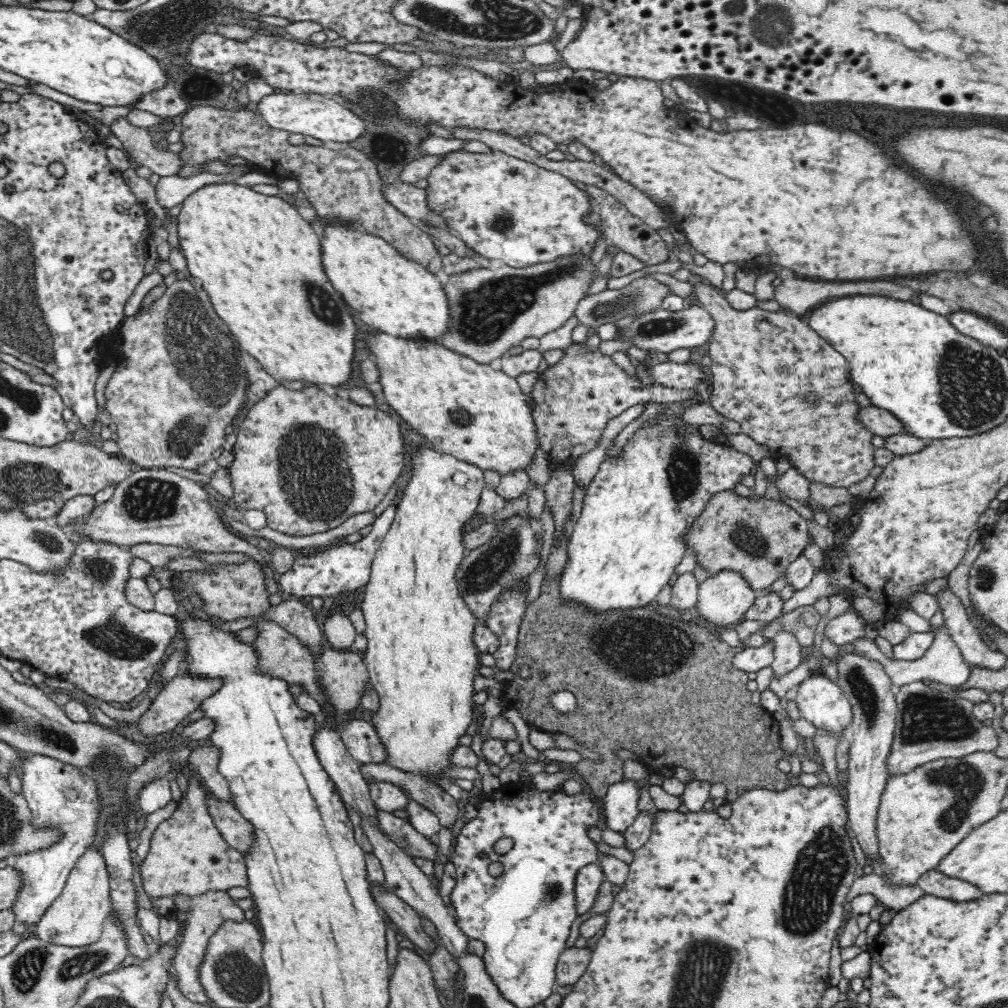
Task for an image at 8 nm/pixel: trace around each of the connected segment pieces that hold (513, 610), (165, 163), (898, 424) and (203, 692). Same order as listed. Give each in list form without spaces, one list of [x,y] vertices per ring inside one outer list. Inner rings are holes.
[[[528,576],[514,580],[510,587],[496,596],[484,620],[484,624],[500,639],[498,650],[493,652],[500,670],[510,670],[516,658],[519,630],[528,608],[527,595]]]
[[[120,117],[110,129],[121,140],[122,150],[131,160],[147,166],[154,174],[172,176],[180,170],[182,159],[178,153],[155,148],[153,135],[147,129],[132,126],[126,117]]]
[[[878,406],[861,407],[860,421],[872,435],[890,437],[896,434],[906,433],[906,425],[889,410]]]
[[[183,669],[168,681],[148,710],[139,718],[139,729],[142,734],[164,734],[175,730],[188,717],[190,712],[214,696],[225,680],[220,678],[200,678],[185,672]]]

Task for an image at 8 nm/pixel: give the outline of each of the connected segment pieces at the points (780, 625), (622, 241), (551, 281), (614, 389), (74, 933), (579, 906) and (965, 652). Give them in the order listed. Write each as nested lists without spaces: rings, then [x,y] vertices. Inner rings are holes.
[[[806,605],[804,608],[795,608],[783,612],[770,622],[763,622],[760,626],[760,634],[764,639],[773,639],[780,631],[792,633],[801,646],[814,646],[814,631],[821,619],[820,614],[813,605]]]
[[[594,186],[587,187],[588,192],[597,200],[596,206],[598,206],[602,219],[601,228],[609,244],[613,244],[617,250],[623,250],[638,257],[646,266],[662,264],[672,257],[671,249],[666,245],[666,241],[651,226],[646,225],[639,217],[634,217],[624,205],[618,203],[605,190]]]
[[[576,252],[564,254],[550,262],[542,262],[526,268],[502,266],[490,270],[488,268],[474,269],[463,273],[449,275],[449,280],[443,286],[449,300],[450,328],[443,336],[441,344],[448,350],[480,363],[488,364],[492,358],[503,356],[508,348],[520,345],[520,340],[528,336],[540,338],[552,330],[564,326],[574,315],[577,304],[588,295],[588,289],[593,283],[594,275],[599,274],[597,264],[592,261],[592,252]]]
[[[573,342],[562,349],[562,352],[563,355],[558,362],[549,365],[546,370],[538,374],[529,394],[530,400],[534,402],[533,416],[536,422],[538,441],[540,441],[540,447],[548,460],[550,478],[562,469],[568,469],[572,473],[580,456],[598,448],[598,444],[606,432],[606,426],[612,422],[612,418],[616,418],[616,415],[622,414],[631,406],[645,402],[683,401],[694,394],[693,390],[668,388],[658,382],[642,385],[635,374],[632,376],[626,372],[626,369],[616,364],[610,355],[602,353],[599,348],[589,348],[585,343]]]
[[[92,842],[90,846],[86,846],[82,856],[78,856],[74,868],[70,870],[62,894],[36,924],[36,937],[46,945],[66,947],[82,947],[98,942],[105,920],[113,906],[109,895],[111,891],[109,882],[105,858]]]
[[[598,863],[588,864],[582,866],[578,872],[576,872],[576,878],[574,878],[573,892],[576,895],[576,911],[577,915],[586,914],[592,909],[592,906],[597,898],[598,888],[602,884],[602,880],[605,879],[604,873],[602,873],[602,867]]]
[[[947,584],[932,594],[944,619],[944,628],[954,639],[967,664],[984,668],[1002,668],[1007,656],[987,645],[979,630],[972,624],[962,599]]]

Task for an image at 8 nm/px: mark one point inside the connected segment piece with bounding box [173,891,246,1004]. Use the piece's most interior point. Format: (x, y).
(208, 911)

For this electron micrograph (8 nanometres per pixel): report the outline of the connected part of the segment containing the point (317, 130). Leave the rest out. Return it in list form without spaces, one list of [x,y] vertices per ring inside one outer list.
[[[290,92],[273,93],[263,97],[255,108],[271,128],[287,132],[300,132],[304,136],[318,138],[322,142],[351,143],[366,134],[368,126],[362,118],[354,114],[349,107],[335,98],[318,94],[294,94]]]

